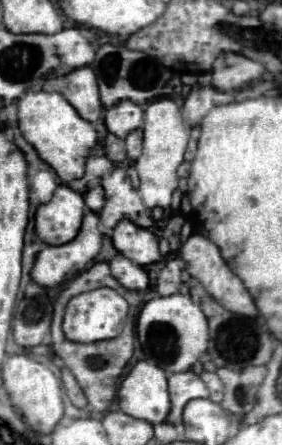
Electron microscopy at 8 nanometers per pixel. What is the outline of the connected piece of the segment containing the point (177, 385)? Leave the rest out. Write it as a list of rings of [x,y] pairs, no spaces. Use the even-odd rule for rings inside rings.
[[[187,370],[181,374],[169,374],[169,396],[171,396],[171,410],[167,422],[181,424],[181,412],[185,404],[193,398],[207,398],[209,390],[199,376]]]

